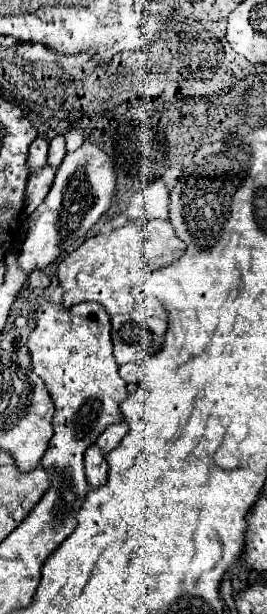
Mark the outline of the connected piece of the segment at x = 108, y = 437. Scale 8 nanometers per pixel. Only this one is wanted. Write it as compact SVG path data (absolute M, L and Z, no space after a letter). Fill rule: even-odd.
M118 422L118 424L110 424L102 434L100 438L96 440L96 444L100 446L102 454L106 456L110 450L114 450L118 446L118 436L126 436L128 432L128 426L124 422Z

